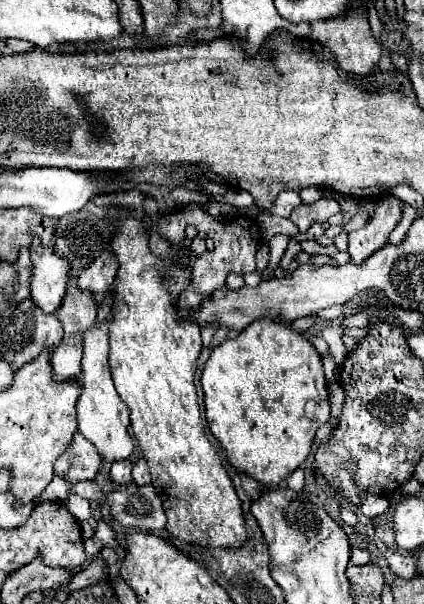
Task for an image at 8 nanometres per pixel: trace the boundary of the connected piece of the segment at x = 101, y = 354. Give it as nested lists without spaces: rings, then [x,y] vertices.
[[[108,320],[84,334],[84,358],[82,358],[82,394],[76,404],[78,412],[78,432],[90,440],[104,462],[112,464],[130,458],[134,450],[134,440],[128,434],[128,406],[118,396],[110,366],[108,366]]]

